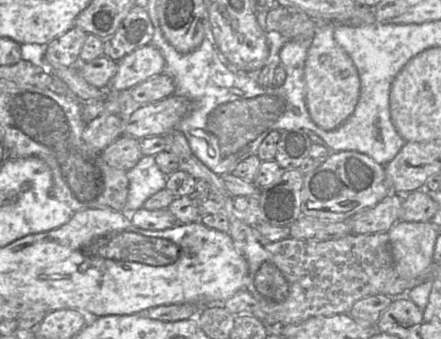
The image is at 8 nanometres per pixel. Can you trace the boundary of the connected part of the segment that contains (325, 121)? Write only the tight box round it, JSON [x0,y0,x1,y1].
[304,24,360,131]

